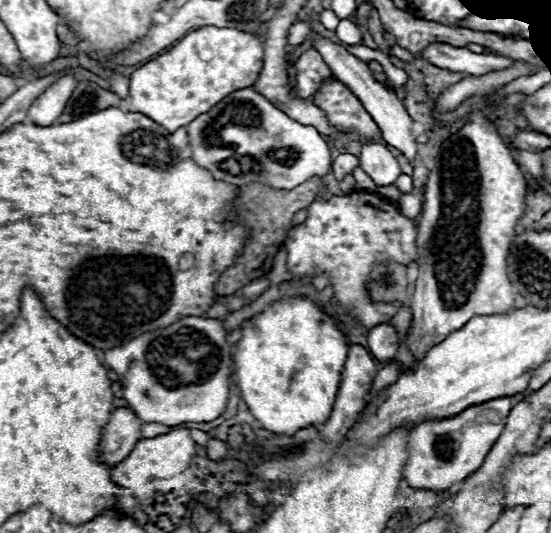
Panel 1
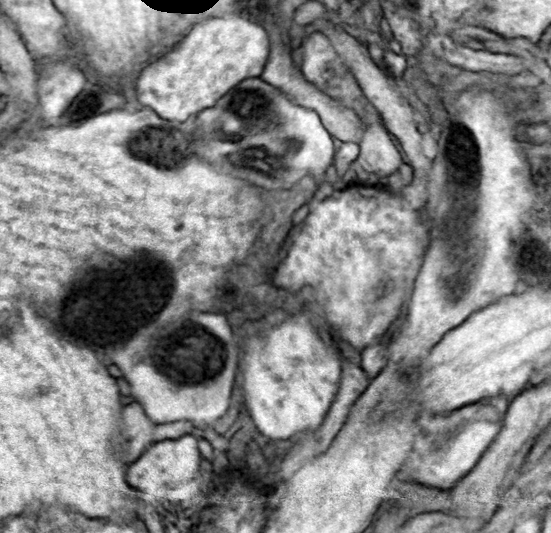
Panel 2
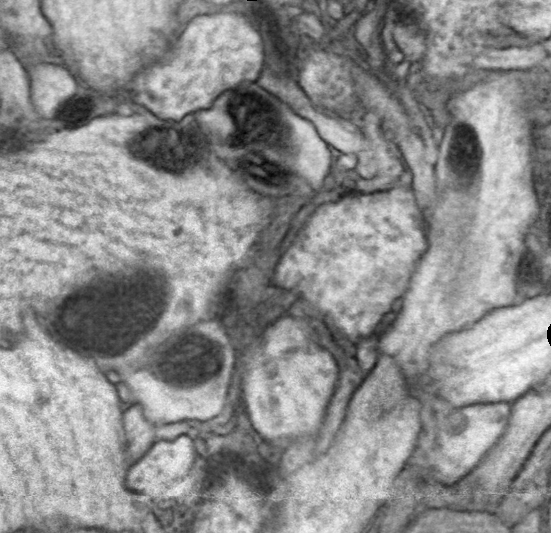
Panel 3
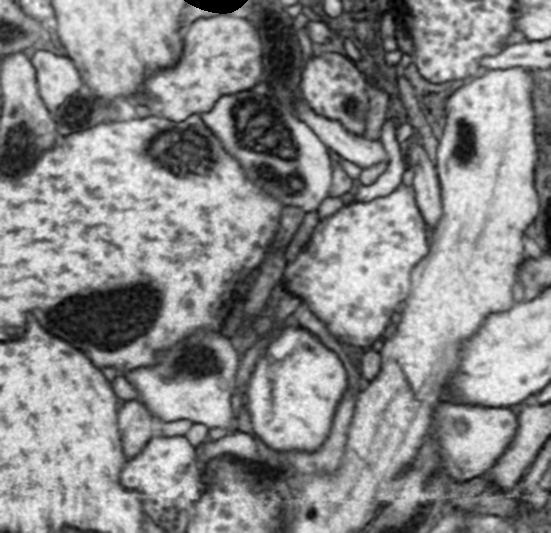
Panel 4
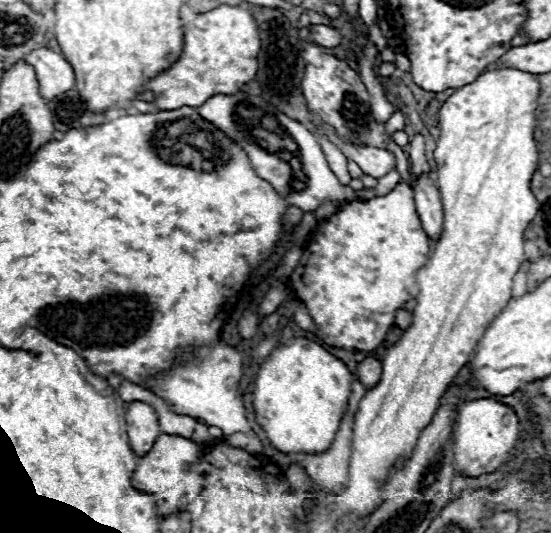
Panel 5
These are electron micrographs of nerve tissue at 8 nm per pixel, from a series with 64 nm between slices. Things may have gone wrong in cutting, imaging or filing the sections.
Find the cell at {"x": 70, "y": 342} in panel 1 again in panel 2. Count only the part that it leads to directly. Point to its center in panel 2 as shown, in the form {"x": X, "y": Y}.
{"x": 30, "y": 416}

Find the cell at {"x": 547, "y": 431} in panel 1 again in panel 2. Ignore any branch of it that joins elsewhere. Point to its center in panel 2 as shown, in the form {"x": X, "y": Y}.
{"x": 542, "y": 444}

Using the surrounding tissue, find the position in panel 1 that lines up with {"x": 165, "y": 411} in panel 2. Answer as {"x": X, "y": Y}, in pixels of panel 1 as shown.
{"x": 158, "y": 409}

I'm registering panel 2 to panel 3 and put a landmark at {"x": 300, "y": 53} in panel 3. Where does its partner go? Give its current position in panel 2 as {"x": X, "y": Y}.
{"x": 304, "y": 42}

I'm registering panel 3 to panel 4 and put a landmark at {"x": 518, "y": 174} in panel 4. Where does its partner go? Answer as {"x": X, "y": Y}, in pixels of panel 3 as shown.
{"x": 519, "y": 179}

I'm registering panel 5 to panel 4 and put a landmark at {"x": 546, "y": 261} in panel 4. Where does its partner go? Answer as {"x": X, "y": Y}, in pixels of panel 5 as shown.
{"x": 547, "y": 256}

